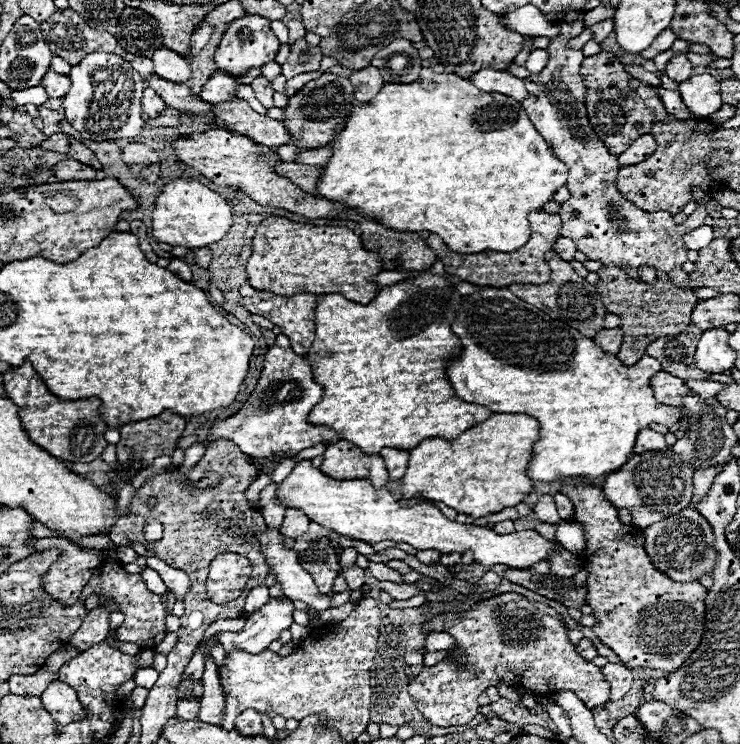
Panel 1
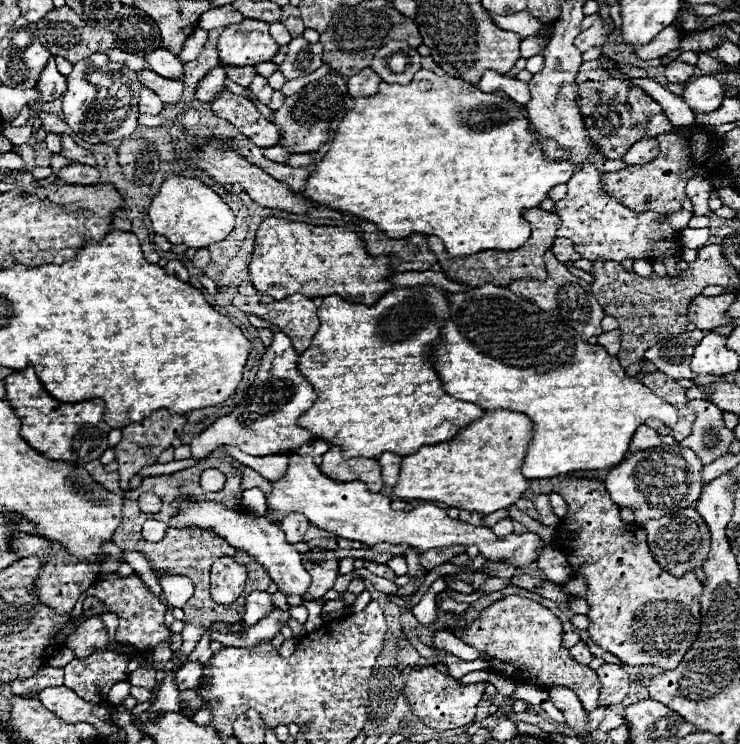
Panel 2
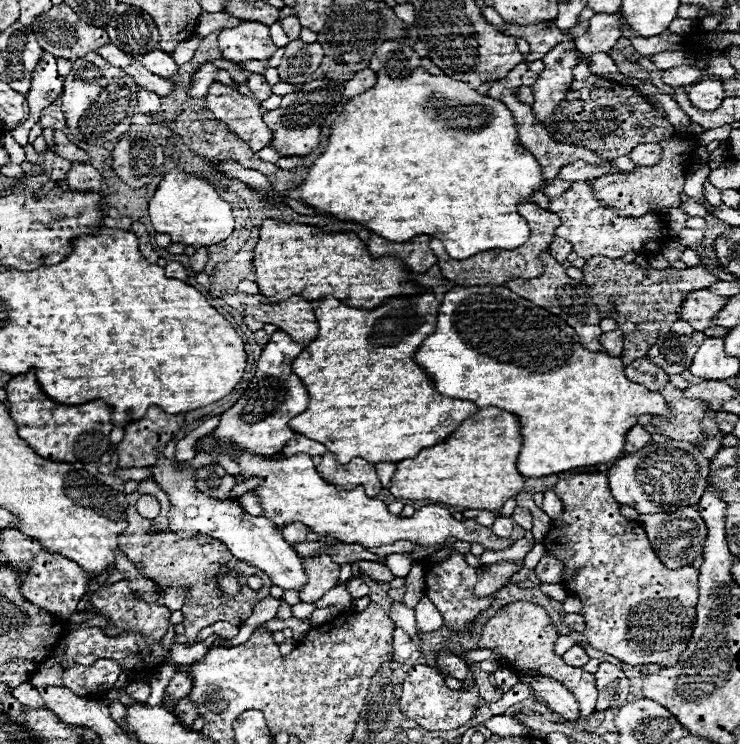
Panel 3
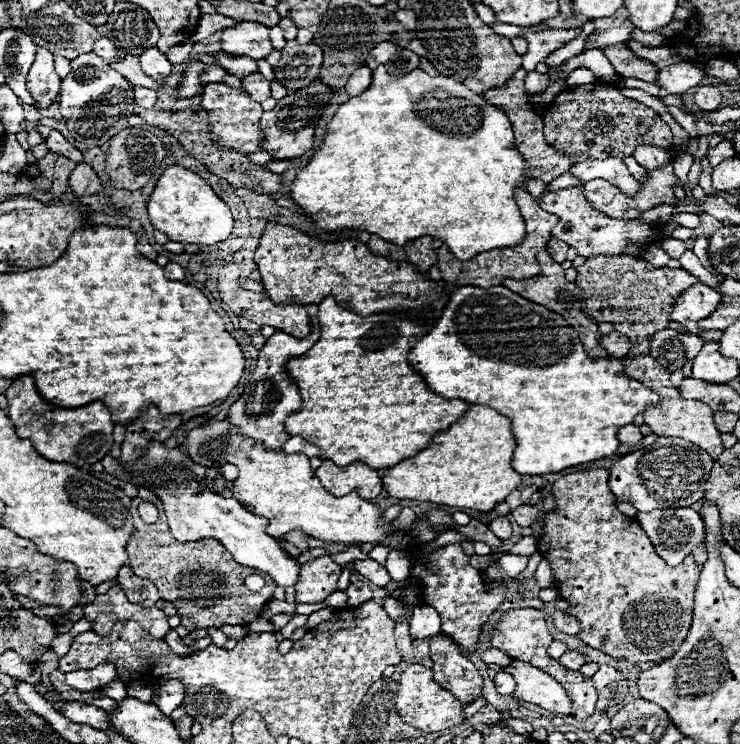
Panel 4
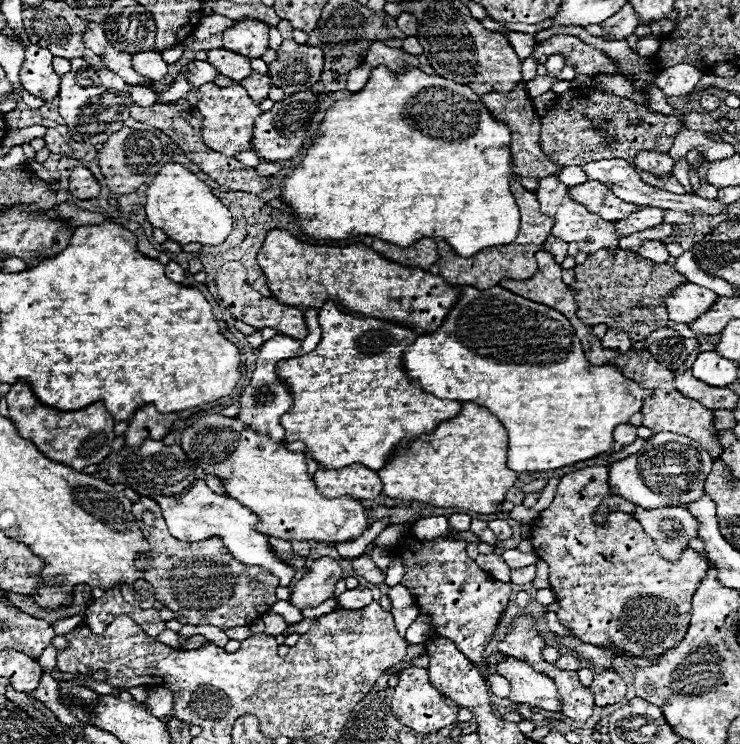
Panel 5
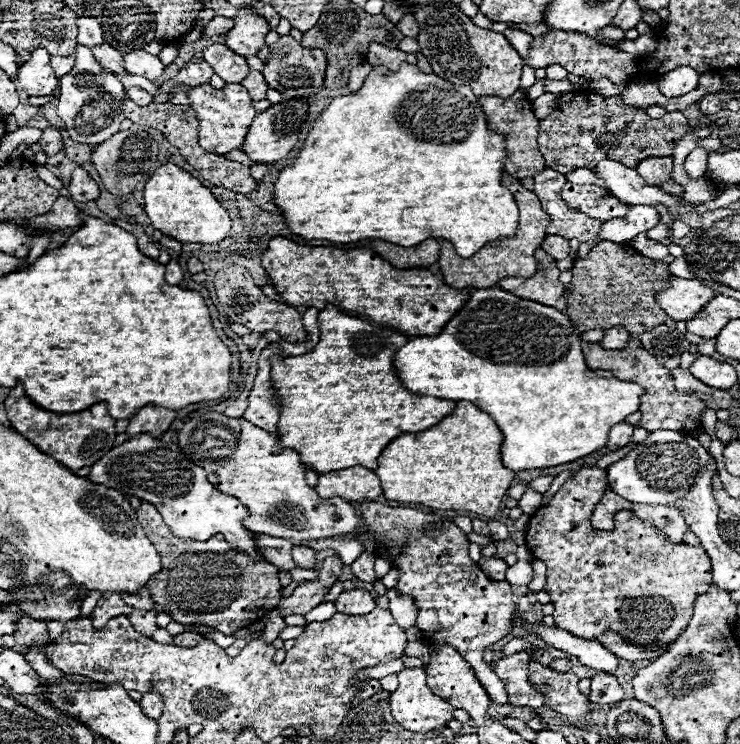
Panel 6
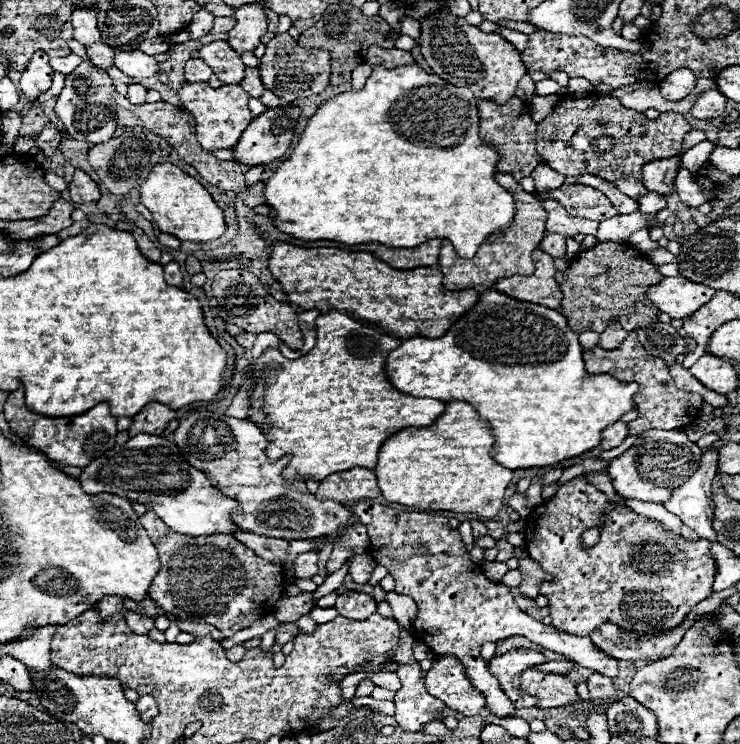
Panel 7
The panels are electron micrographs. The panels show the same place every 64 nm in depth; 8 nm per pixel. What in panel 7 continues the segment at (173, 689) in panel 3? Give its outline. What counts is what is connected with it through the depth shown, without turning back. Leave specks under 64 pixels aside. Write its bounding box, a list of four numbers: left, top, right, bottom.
[136,696,158,722]

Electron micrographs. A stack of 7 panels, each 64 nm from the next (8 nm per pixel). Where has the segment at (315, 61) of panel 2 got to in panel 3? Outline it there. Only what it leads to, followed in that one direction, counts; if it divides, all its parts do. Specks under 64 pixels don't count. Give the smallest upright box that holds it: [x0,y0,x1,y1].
[278,40,322,84]

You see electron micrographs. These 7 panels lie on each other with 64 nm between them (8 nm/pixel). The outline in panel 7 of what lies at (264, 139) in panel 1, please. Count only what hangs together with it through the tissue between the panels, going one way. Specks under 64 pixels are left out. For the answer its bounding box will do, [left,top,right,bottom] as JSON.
[180,82,252,152]

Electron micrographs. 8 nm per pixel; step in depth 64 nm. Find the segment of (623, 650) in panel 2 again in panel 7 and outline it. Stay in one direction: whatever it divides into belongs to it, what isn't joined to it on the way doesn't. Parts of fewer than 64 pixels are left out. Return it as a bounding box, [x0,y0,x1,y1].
[524,476,716,636]

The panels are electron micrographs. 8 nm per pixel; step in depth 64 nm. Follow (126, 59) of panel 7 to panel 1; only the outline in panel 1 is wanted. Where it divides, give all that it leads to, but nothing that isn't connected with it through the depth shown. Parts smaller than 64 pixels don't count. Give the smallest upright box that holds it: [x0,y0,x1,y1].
[152,48,192,82]

